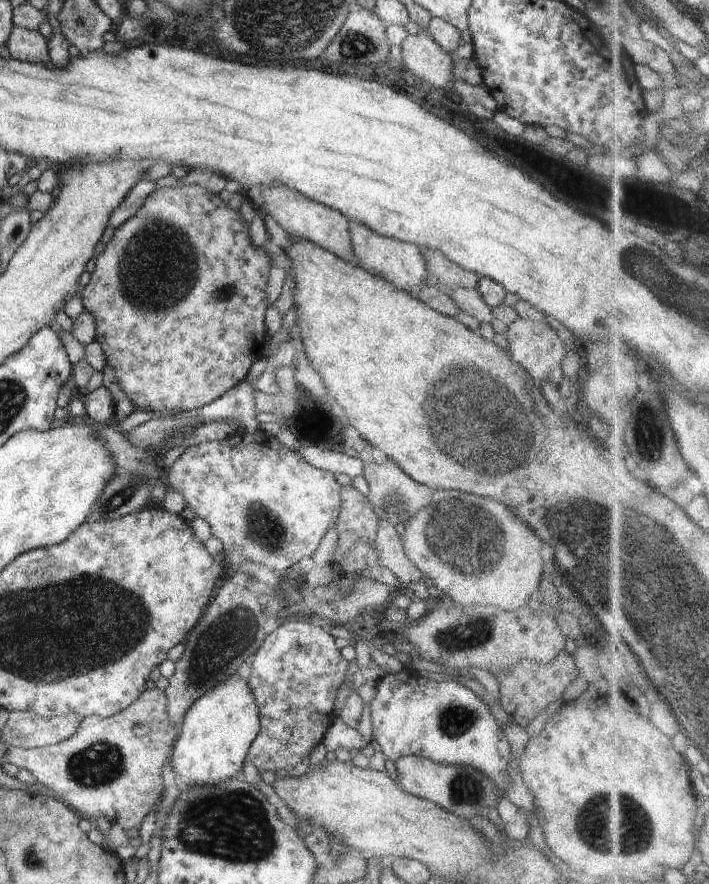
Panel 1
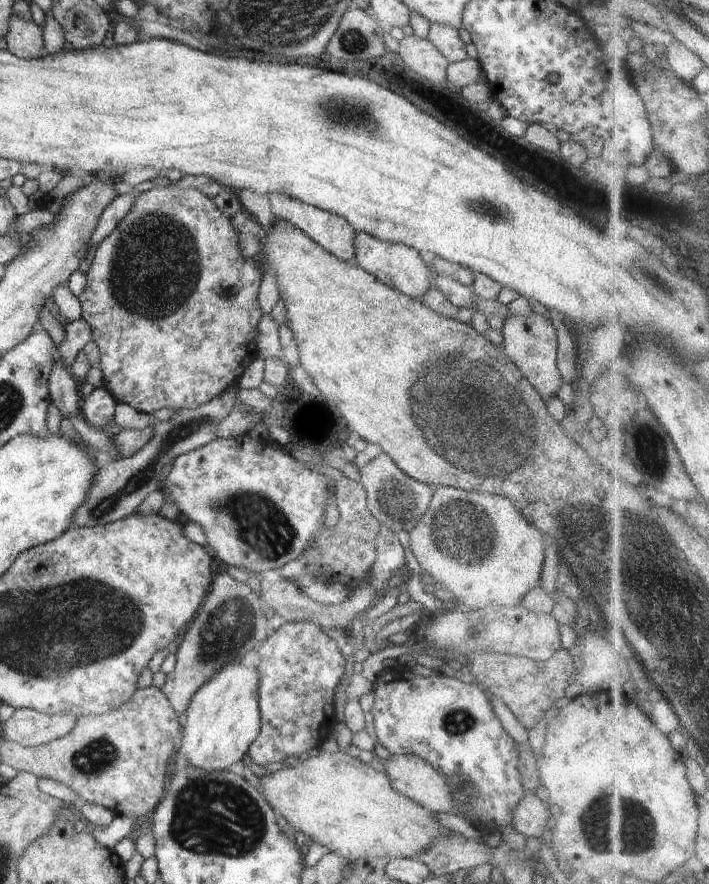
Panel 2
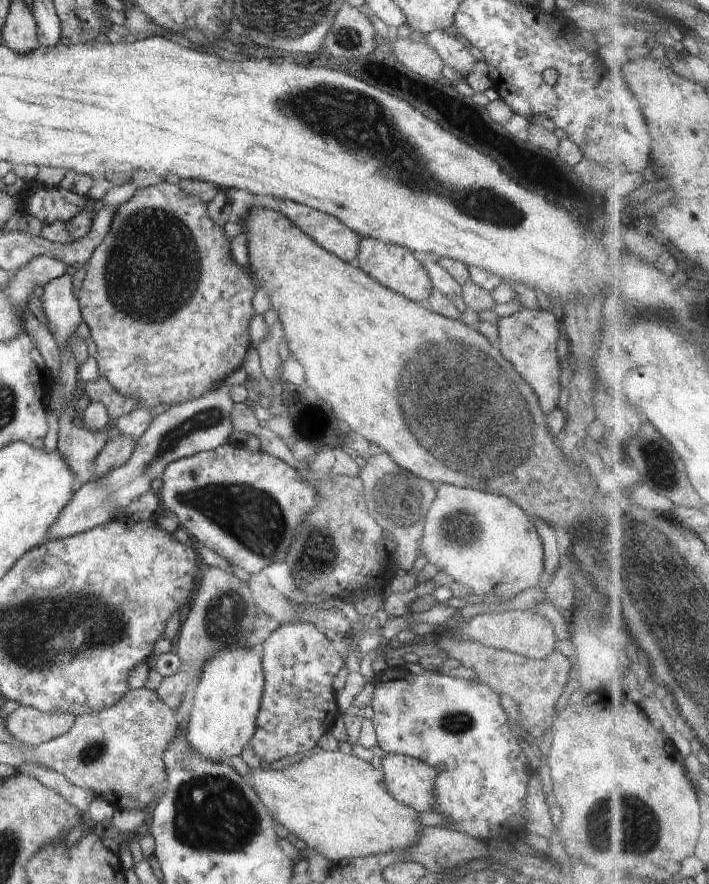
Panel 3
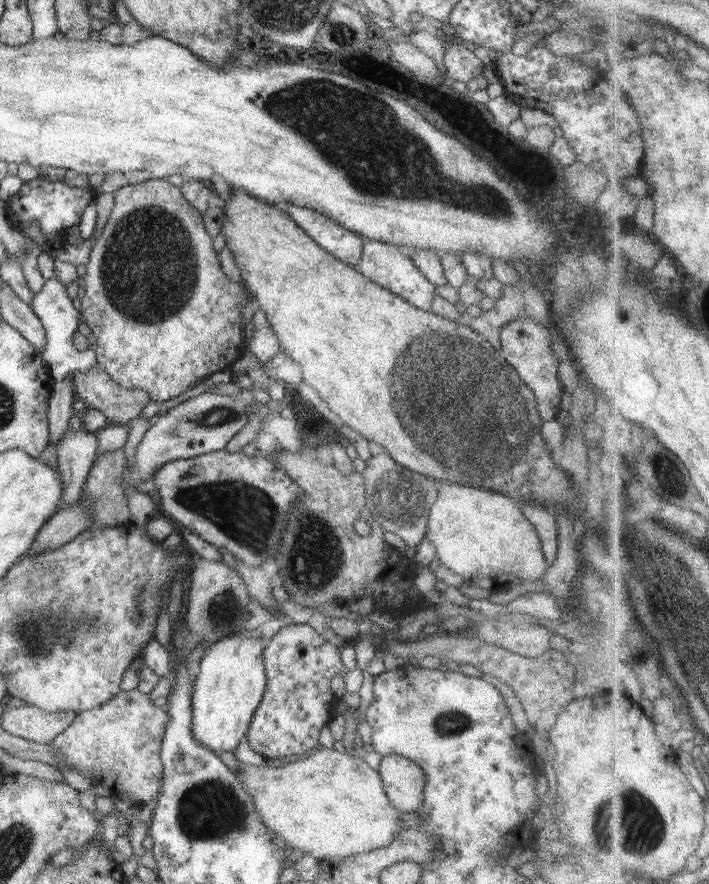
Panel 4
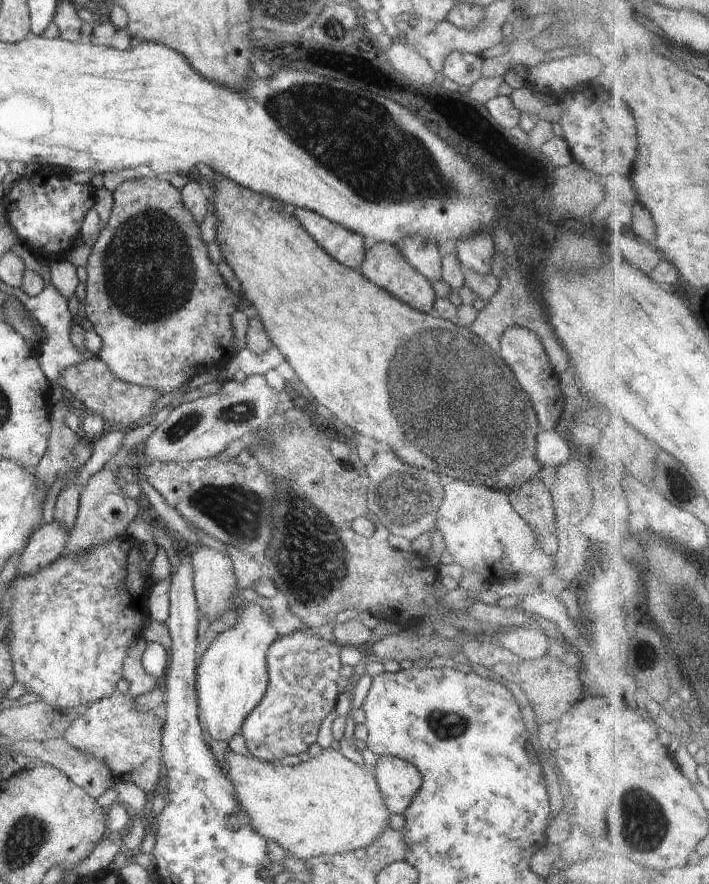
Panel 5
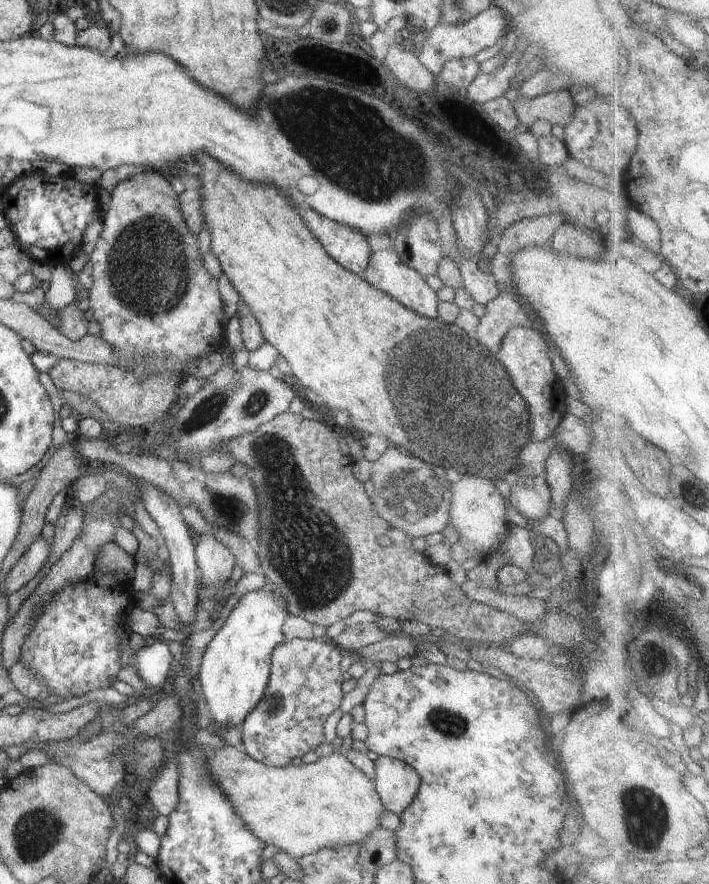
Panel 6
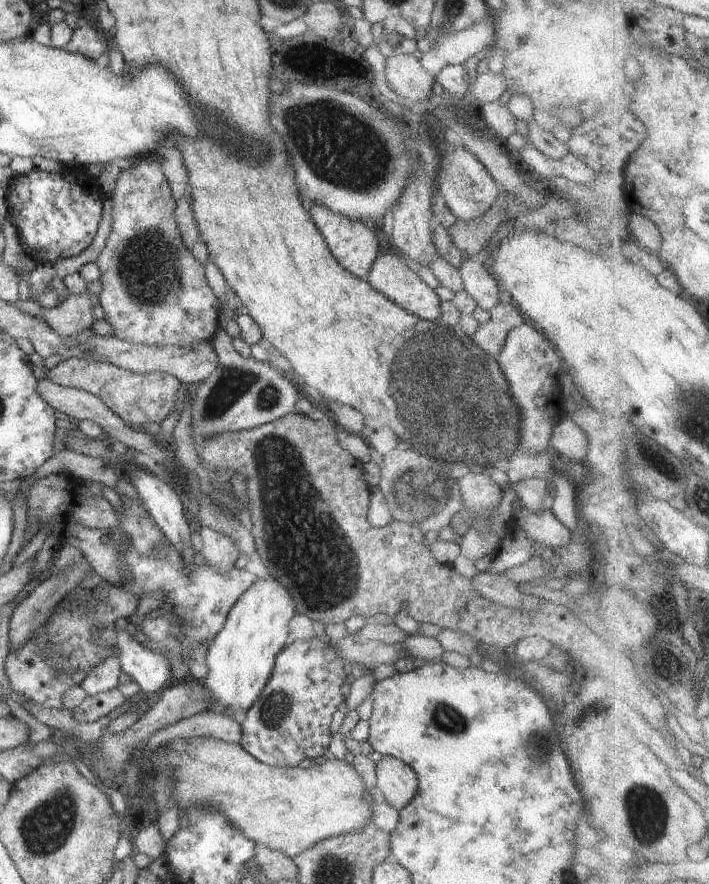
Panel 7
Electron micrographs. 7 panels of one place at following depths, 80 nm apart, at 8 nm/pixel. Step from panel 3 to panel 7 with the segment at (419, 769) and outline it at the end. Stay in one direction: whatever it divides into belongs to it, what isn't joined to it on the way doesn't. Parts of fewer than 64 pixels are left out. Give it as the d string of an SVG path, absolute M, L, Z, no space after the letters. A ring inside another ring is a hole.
M384 755L375 764L377 776L376 793L381 801L388 803L397 811L408 806L416 796L416 773L401 760Z

